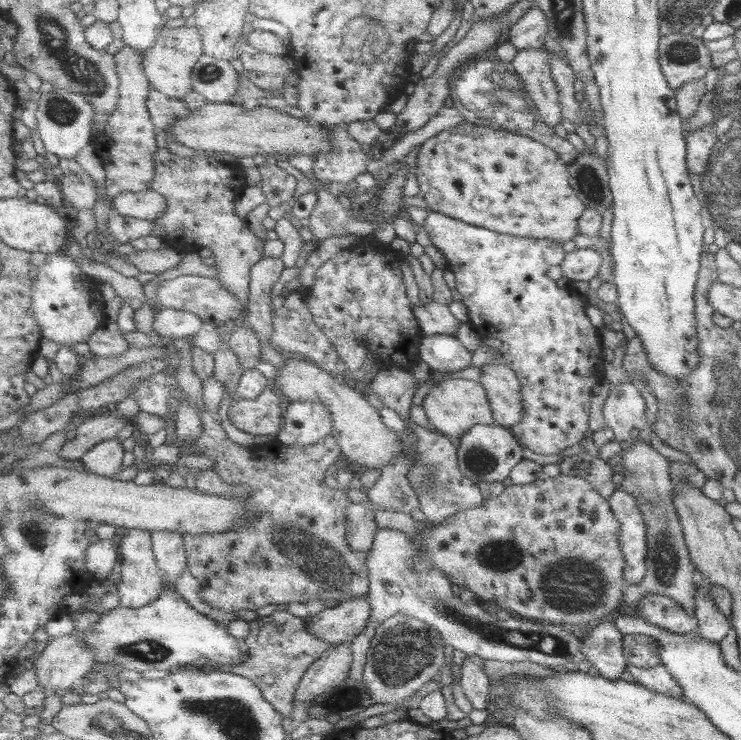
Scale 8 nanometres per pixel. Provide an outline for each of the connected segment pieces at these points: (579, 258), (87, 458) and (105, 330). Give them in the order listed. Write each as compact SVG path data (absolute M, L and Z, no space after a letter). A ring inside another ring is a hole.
M589 248L574 249L565 254L565 259L559 266L562 276L568 279L569 283L588 282L597 275L601 266L601 256Z
M116 437L100 442L87 452L81 461L89 471L99 476L113 478L117 471L123 468L121 464L123 464L125 448L121 441Z
M110 320L91 335L87 344L90 351L101 358L121 356L130 349L130 344L119 328L119 324Z

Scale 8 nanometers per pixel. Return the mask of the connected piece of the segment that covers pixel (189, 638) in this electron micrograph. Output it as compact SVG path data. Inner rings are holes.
M174 588L166 590L157 600L149 604L129 608L121 606L107 611L100 615L90 633L82 633L82 638L89 646L96 649L96 662L99 668L110 666L119 670L135 670L140 673L153 670L153 668L172 672L187 663L201 663L202 661L236 665L241 659L245 660L249 656L242 651L245 640L233 636L228 631L228 627L223 628L214 619L197 612Z

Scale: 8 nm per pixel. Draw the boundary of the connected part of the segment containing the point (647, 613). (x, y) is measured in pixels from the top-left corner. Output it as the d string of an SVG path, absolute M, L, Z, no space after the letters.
M646 594L637 604L637 613L649 624L673 634L696 630L696 618L687 614L678 602L661 594Z

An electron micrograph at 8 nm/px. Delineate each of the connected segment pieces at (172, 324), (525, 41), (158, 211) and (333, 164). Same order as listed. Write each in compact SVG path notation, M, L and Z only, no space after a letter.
M160 308L156 314L152 328L159 336L184 338L197 334L205 327L199 316L193 312L181 311L171 308Z
M527 7L525 14L509 28L505 39L518 51L540 49L547 40L547 25L541 9Z
M151 188L141 192L122 192L113 198L113 206L123 216L157 220L165 214L167 199Z
M341 125L331 127L332 151L329 151L327 154L317 155L314 158L314 173L322 184L328 184L328 182L351 184L351 182L355 182L355 178L357 178L359 174L368 172L368 162L373 157L373 154L360 142L357 142L350 135L347 128Z

